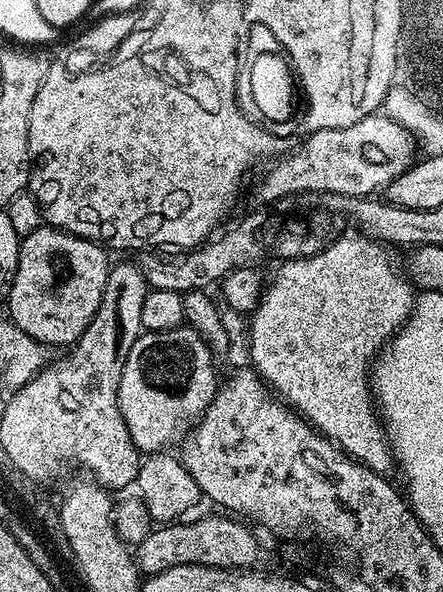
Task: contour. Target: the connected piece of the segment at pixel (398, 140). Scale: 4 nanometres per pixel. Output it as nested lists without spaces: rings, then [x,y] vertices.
[[[374,114],[367,118],[359,118],[352,126],[332,128],[309,132],[306,140],[298,148],[290,147],[284,154],[278,155],[275,162],[261,176],[261,185],[257,188],[257,196],[262,205],[269,206],[274,202],[284,201],[292,192],[304,194],[306,192],[320,192],[328,194],[334,192],[340,196],[372,197],[380,190],[388,189],[389,183],[399,178],[407,169],[412,167],[419,156],[418,142],[413,133],[409,132],[399,122],[393,121],[384,114]]]

